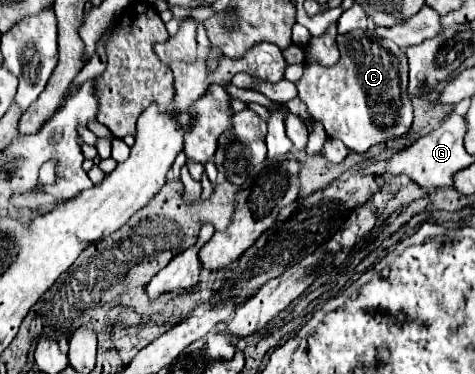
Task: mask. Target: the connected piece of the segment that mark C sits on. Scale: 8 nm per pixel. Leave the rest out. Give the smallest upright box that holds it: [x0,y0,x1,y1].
[296,30,412,152]

